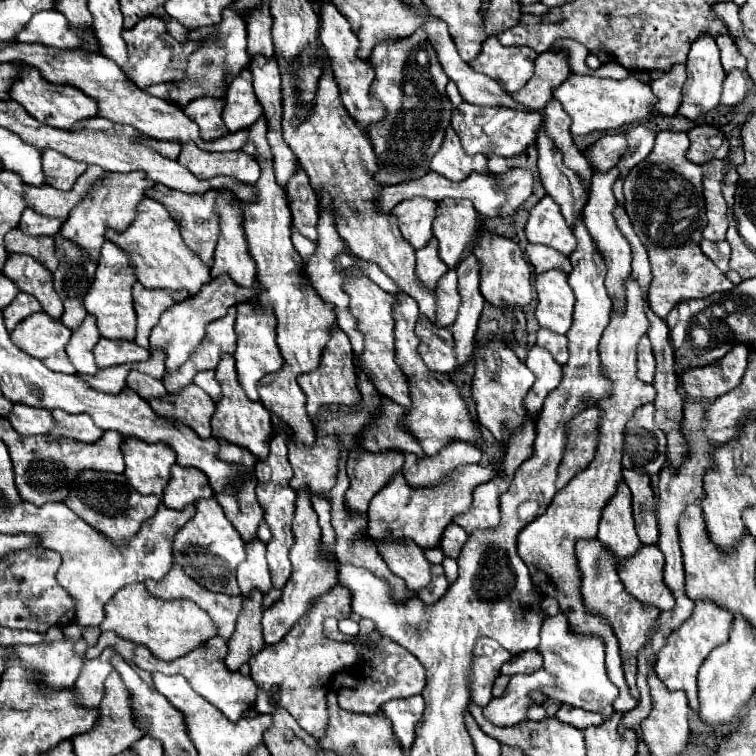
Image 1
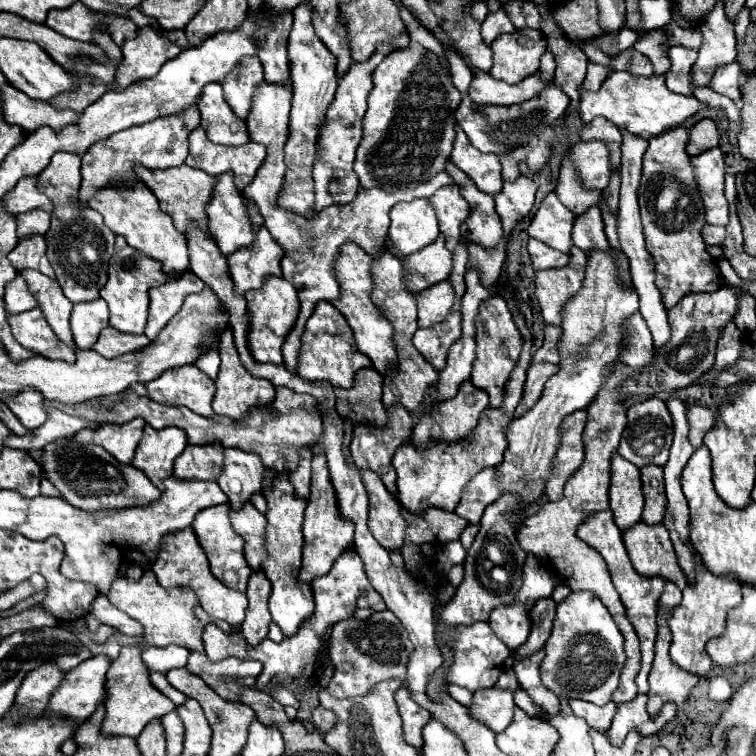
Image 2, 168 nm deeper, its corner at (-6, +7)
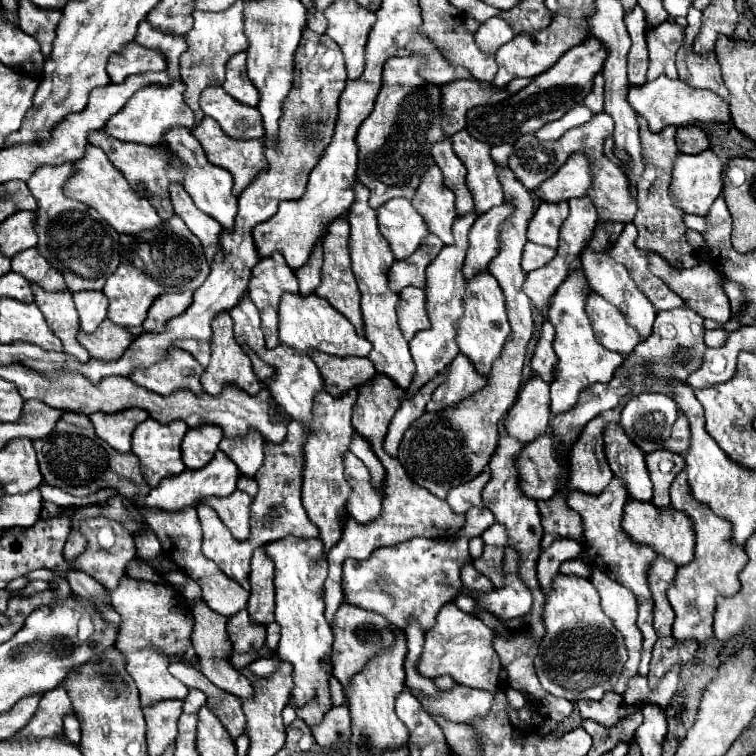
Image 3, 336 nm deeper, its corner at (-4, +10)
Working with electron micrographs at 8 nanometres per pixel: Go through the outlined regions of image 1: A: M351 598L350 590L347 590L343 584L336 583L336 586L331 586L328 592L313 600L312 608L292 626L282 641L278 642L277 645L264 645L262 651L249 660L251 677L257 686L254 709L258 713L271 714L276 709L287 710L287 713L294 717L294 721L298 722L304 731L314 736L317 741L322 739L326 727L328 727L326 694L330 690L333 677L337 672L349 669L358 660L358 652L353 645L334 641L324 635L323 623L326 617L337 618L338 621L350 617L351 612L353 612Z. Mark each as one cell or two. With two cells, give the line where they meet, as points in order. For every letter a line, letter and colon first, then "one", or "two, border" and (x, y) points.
A: one

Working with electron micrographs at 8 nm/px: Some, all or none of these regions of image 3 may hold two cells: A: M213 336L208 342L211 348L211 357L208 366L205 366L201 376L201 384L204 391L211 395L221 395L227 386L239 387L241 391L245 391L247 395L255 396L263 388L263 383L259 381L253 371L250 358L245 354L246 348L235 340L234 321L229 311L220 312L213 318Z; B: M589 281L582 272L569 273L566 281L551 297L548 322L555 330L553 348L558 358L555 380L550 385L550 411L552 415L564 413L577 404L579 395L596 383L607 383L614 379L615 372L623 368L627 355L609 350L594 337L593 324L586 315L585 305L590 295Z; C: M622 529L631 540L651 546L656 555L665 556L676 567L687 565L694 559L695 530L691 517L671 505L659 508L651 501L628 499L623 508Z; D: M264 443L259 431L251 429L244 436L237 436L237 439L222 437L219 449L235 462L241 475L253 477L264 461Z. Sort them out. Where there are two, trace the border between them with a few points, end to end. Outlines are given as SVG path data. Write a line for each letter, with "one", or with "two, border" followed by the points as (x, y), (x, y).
A: one
B: one
C: one
D: one

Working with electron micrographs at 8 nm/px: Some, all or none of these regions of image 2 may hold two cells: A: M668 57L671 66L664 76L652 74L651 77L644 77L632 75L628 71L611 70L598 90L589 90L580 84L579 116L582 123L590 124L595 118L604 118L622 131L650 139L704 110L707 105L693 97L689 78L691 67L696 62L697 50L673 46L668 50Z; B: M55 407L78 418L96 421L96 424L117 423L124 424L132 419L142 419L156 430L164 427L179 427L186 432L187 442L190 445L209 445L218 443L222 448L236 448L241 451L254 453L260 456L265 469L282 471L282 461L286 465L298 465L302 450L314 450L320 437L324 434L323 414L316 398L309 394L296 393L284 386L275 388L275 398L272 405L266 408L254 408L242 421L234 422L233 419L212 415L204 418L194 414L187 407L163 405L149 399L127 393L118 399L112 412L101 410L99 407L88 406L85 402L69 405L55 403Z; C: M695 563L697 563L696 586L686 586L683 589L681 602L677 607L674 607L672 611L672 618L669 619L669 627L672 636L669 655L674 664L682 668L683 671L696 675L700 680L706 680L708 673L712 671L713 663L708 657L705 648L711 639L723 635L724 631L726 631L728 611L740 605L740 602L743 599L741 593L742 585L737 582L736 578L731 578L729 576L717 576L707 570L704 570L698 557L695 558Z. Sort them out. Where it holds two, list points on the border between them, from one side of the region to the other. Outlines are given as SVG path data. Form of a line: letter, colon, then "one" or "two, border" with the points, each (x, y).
A: two, border (663, 76), (665, 86), (669, 90), (692, 97)
B: one
C: one

